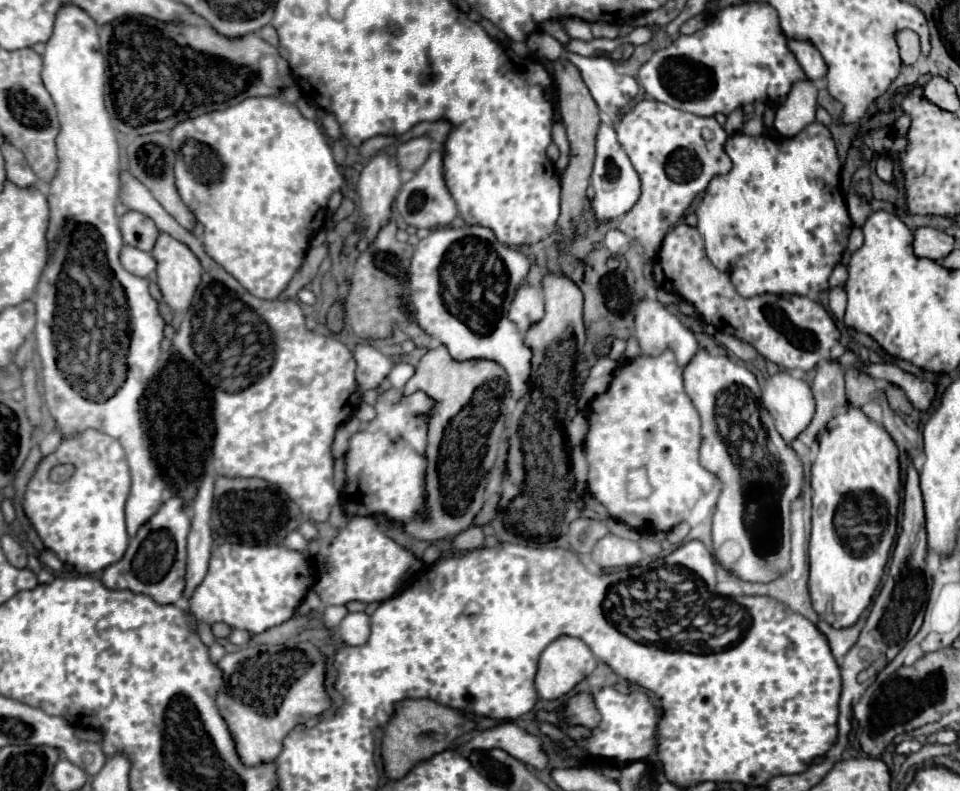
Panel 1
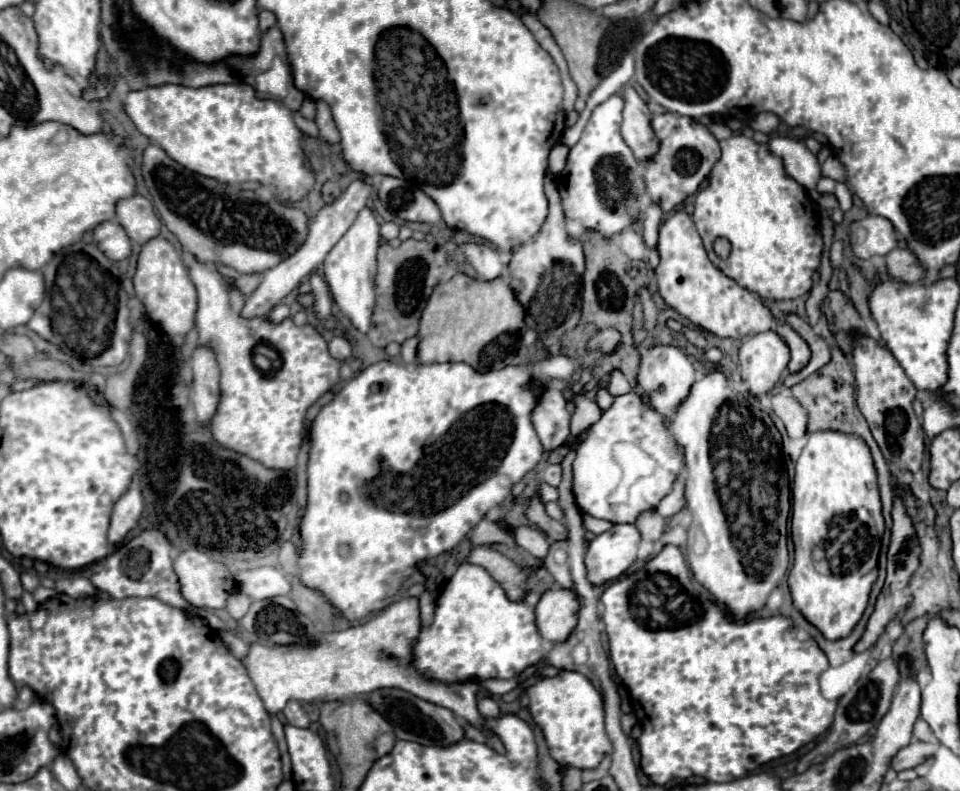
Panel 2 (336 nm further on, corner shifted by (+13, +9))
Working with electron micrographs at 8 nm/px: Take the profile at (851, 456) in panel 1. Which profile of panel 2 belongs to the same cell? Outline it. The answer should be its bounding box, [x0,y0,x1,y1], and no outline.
[789,431,885,641]

